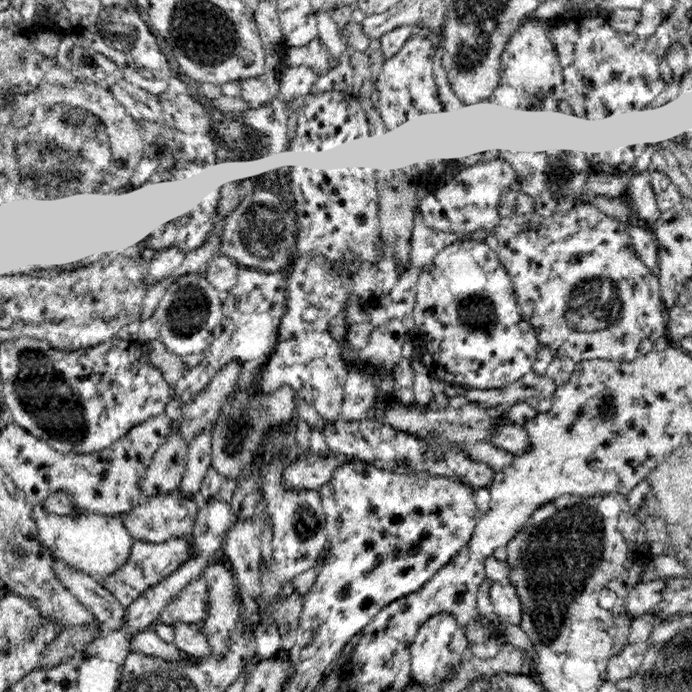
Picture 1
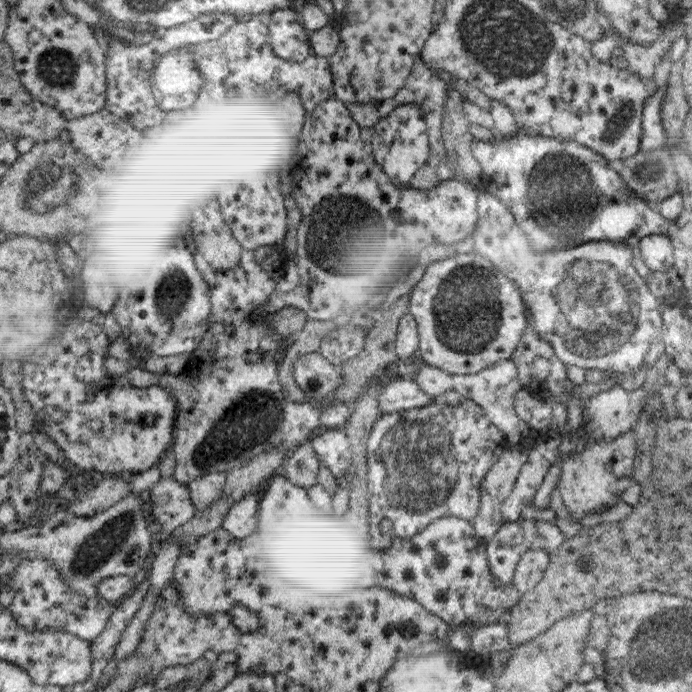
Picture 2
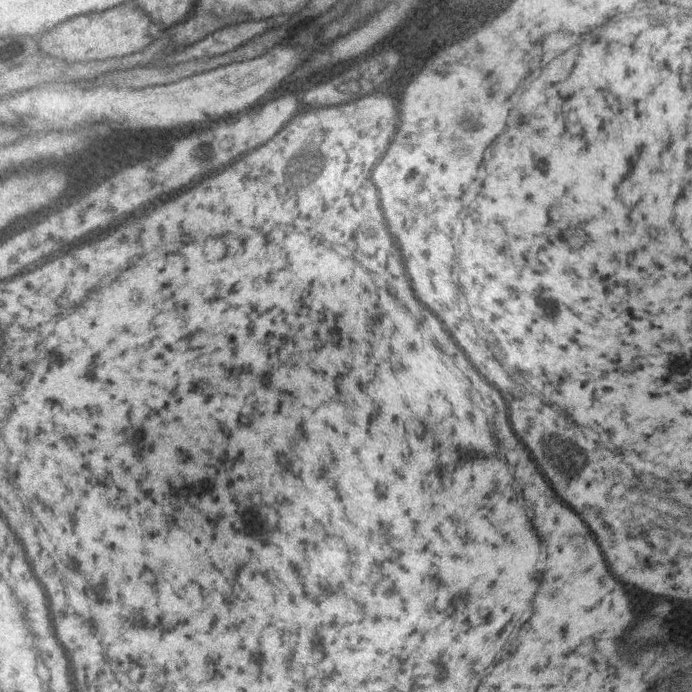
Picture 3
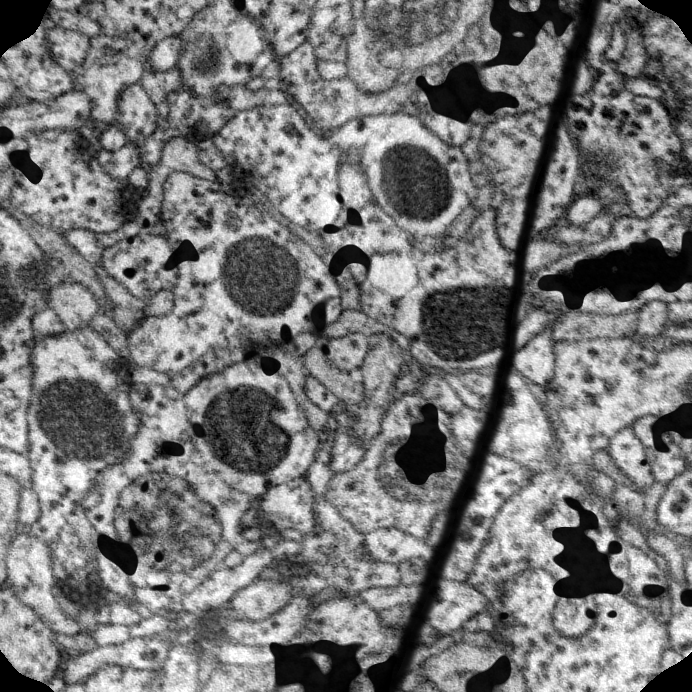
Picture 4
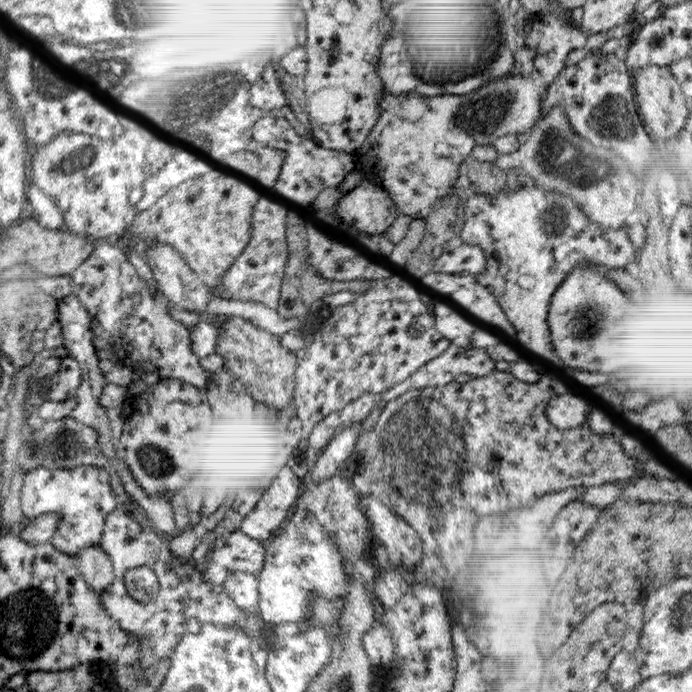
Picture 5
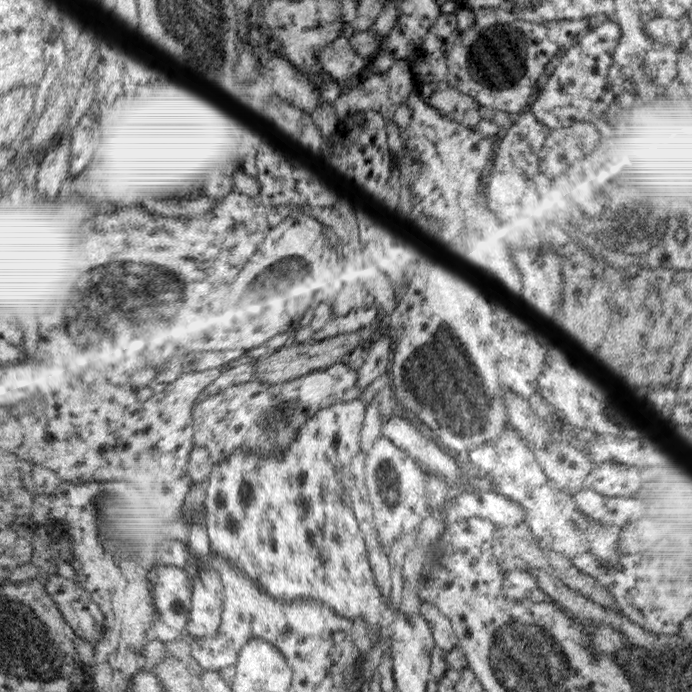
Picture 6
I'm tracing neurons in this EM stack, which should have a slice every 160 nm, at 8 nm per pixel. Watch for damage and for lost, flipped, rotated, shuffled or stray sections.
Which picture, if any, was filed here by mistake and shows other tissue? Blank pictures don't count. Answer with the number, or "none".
3

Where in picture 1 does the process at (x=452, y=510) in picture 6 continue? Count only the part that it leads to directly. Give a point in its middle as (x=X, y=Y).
(x=148, y=563)

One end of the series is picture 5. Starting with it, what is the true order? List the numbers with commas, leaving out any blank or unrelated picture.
5, 2, 4, 6, 1

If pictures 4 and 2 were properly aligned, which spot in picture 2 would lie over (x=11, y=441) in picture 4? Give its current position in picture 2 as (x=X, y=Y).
(x=623, y=144)

